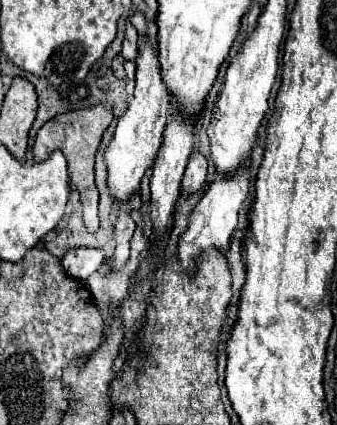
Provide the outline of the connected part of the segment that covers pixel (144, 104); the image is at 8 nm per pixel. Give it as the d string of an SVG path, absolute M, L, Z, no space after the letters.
M152 35L140 37L136 63L136 89L134 97L128 103L126 111L118 119L118 127L114 131L114 139L106 149L106 167L108 167L108 187L112 197L120 207L128 209L128 197L140 189L140 179L146 169L154 163L158 149L162 145L162 133L172 113L172 99L168 99L168 87L162 83L160 63L158 63L158 43Z

